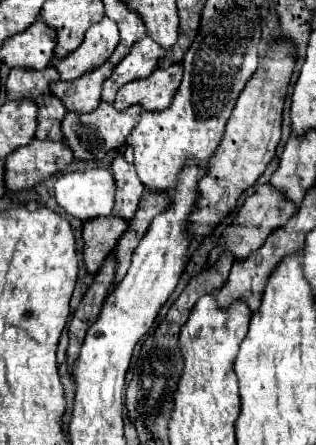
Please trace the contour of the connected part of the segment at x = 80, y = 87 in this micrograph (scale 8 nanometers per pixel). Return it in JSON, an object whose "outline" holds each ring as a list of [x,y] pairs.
{"outline":[[[104,62],[102,66],[96,66],[94,70],[88,70],[86,74],[78,76],[76,80],[64,82],[58,80],[54,86],[50,86],[50,92],[60,98],[60,102],[74,112],[92,112],[100,104],[100,92],[102,82],[112,74],[114,64]]]}

